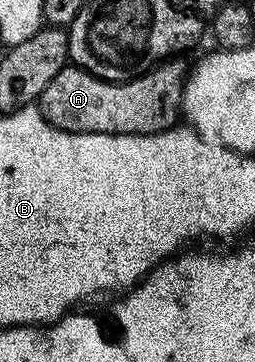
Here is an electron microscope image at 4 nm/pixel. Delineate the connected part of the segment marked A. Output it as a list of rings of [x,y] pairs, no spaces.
[[[184,59],[162,60],[134,80],[100,80],[87,70],[67,66],[59,70],[59,74],[51,78],[47,90],[43,90],[40,114],[61,132],[112,136],[154,136],[157,132],[166,132],[182,115],[181,95],[187,79],[187,64],[185,68],[181,60]]]

